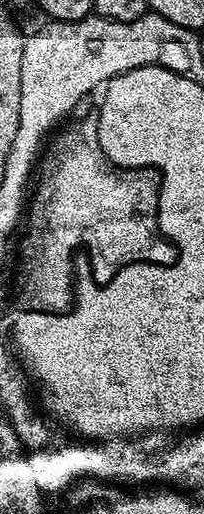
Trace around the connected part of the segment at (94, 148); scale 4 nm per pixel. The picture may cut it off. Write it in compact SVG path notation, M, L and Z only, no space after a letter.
M94 118L79 119L76 121L76 123L70 123L71 122L68 122L66 126L64 126L62 130L60 130L58 134L56 134L54 138L50 140L50 143L52 142L51 148L49 148L49 143L45 154L42 156L41 166L37 171L37 182L34 184L33 194L30 196L29 206L25 211L25 227L27 223L27 236L25 236L23 239L23 280L21 280L19 283L20 304L18 305L24 311L40 311L41 313L49 313L50 315L64 315L65 312L71 310L73 306L73 263L71 267L71 258L74 257L75 250L77 250L78 247L82 245L82 243L84 243L85 246L92 247L92 249L95 250L95 255L97 258L99 258L99 267L97 263L97 275L98 278L103 281L110 279L112 275L118 273L122 267L129 266L130 263L147 262L151 264L158 264L161 267L169 267L175 263L176 259L178 258L178 251L174 247L174 244L166 240L163 242L159 237L158 221L159 187L161 191L160 176L155 173L148 173L143 169L120 169L116 167L114 162L112 162L112 160L109 158L108 152L107 155L105 152L103 152L106 150L104 144L100 143L99 141L99 124Z

